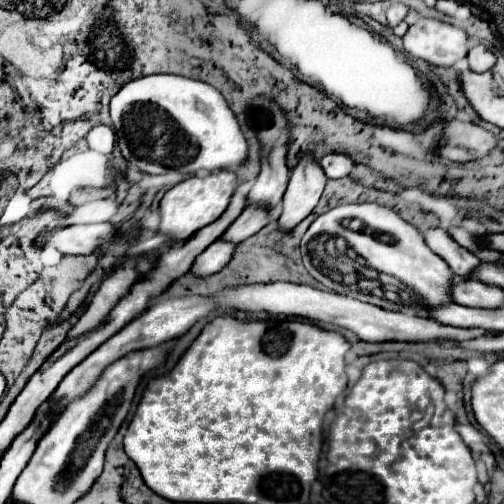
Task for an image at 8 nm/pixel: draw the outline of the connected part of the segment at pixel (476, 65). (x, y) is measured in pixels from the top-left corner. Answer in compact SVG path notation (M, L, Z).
M475 45L475 47L469 49L467 61L469 61L469 69L471 69L471 71L483 73L483 71L493 69L497 57L495 57L495 55L485 47L485 45Z

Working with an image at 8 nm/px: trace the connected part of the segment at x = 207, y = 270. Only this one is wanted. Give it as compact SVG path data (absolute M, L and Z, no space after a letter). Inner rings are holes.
M215 241L213 245L209 245L193 263L191 267L191 275L193 277L199 277L199 279L205 279L217 271L221 271L227 261L231 259L233 255L233 249L235 245L233 243L225 243L225 241Z

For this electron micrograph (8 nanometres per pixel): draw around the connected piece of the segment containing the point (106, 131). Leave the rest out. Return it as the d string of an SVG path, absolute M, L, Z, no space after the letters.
M97 125L87 135L87 143L89 143L89 147L93 151L99 151L103 155L111 155L113 153L113 147L115 147L115 133L113 133L111 127Z

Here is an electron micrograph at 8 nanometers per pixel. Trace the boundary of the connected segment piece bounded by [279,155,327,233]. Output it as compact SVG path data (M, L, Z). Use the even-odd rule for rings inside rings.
M311 155L303 157L291 173L289 187L283 195L283 207L279 217L279 231L289 233L293 231L317 205L323 187L325 187L325 173L319 163L313 161Z

